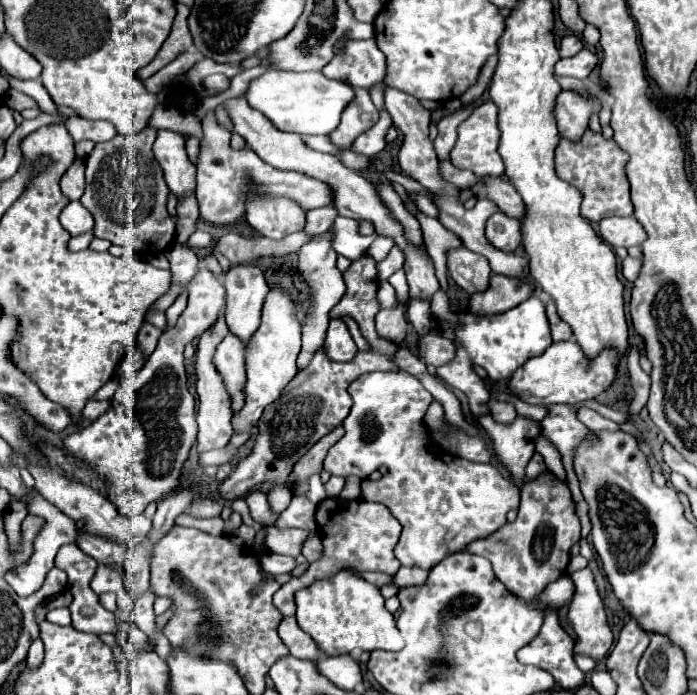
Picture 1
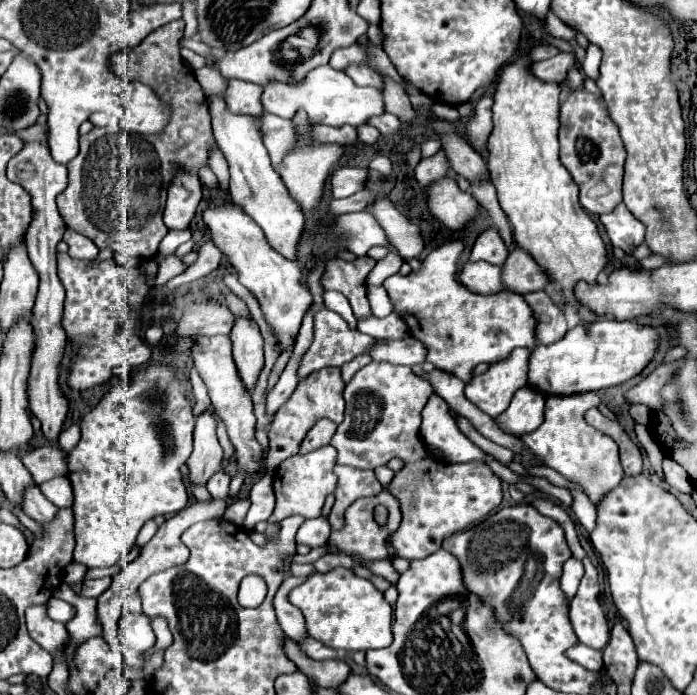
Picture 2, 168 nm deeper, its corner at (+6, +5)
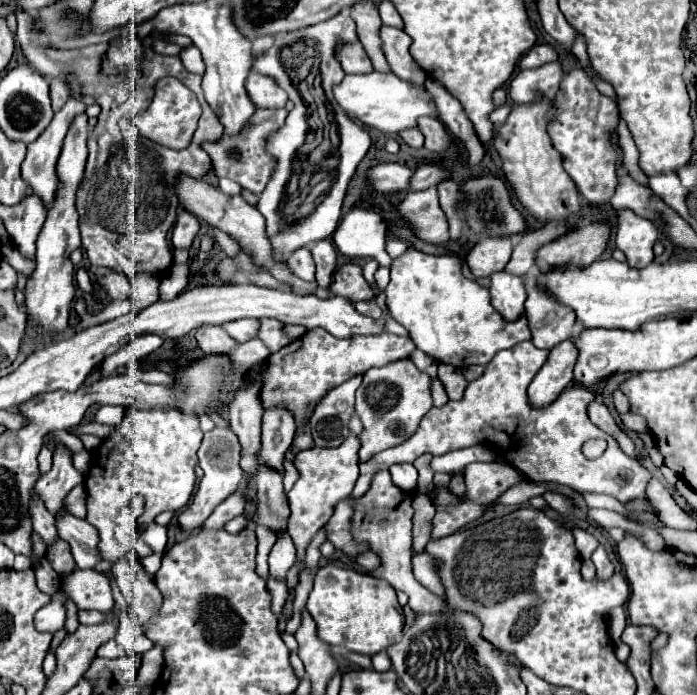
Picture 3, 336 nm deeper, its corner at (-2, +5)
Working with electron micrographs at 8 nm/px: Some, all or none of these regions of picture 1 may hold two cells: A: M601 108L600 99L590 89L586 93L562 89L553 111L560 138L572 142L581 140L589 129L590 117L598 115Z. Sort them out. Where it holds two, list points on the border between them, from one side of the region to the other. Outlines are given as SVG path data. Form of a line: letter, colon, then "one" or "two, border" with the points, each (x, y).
A: one

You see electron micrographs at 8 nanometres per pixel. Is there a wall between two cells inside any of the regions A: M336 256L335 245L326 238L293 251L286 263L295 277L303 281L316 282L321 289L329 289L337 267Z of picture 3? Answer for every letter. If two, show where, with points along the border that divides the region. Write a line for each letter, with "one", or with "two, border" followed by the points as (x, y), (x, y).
A: two, border (311, 246), (310, 251), (314, 264), (315, 281)

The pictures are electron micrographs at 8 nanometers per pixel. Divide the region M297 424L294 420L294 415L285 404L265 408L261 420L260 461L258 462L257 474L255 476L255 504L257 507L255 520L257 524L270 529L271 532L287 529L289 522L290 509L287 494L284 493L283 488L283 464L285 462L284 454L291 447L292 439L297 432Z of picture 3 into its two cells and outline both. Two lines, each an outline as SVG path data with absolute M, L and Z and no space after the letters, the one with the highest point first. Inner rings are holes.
M285 404L265 408L261 420L261 449L259 460L275 472L283 474L284 454L291 447L297 432L294 415Z
M259 461L255 481L257 524L270 529L271 532L287 529L290 509L283 488L283 474Z

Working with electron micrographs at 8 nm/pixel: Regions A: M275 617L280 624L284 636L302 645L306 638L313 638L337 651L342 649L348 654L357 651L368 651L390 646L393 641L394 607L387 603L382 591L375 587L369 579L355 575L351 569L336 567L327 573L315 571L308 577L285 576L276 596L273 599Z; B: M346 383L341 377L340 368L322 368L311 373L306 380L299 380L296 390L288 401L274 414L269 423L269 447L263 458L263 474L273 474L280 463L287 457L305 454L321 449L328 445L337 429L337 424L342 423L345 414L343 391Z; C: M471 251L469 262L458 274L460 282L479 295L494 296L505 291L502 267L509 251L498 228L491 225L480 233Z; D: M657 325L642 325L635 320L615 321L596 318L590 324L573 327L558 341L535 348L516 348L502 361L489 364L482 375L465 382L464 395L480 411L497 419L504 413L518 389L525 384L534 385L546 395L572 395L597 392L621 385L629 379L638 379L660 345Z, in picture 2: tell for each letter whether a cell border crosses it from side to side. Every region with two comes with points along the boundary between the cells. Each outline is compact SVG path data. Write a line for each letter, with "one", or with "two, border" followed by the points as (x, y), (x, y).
A: two, border (307, 577), (288, 594), (288, 599), (303, 614), (309, 637)
B: two, border (337, 423), (327, 417), (319, 418), (305, 433), (299, 443), (299, 451)
C: two, border (469, 262), (485, 260), (501, 267)
D: two, border (533, 348), (528, 357), (527, 383)

